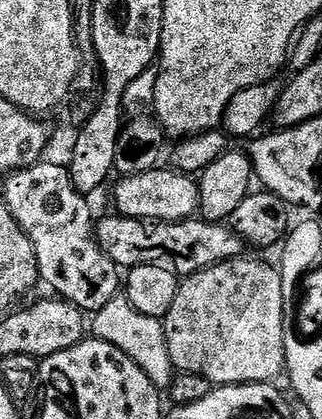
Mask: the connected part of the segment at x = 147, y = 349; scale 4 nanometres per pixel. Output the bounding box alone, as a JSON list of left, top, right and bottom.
[91,295,175,390]

